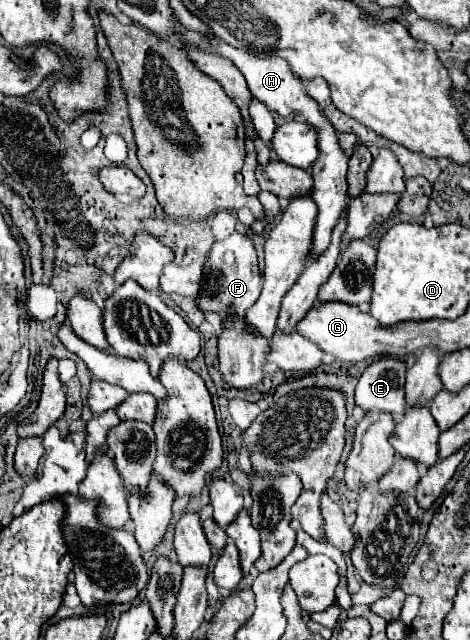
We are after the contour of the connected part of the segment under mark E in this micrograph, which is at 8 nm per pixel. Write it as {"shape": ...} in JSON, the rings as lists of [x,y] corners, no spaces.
{"shape":[[[382,358],[372,362],[360,376],[356,386],[356,404],[362,410],[380,410],[388,414],[404,412],[404,378],[406,366],[398,358]]]}

